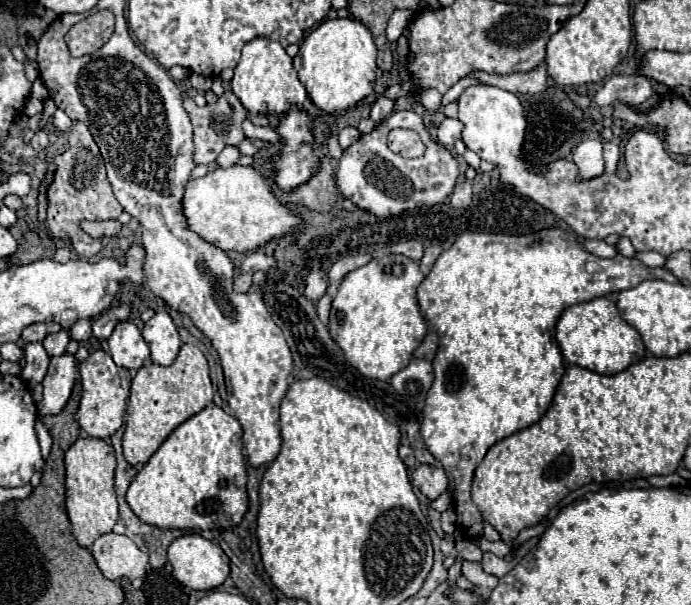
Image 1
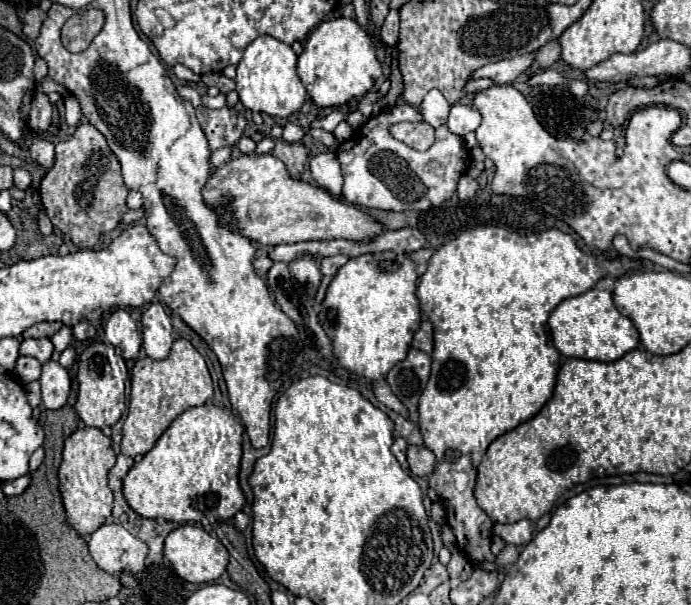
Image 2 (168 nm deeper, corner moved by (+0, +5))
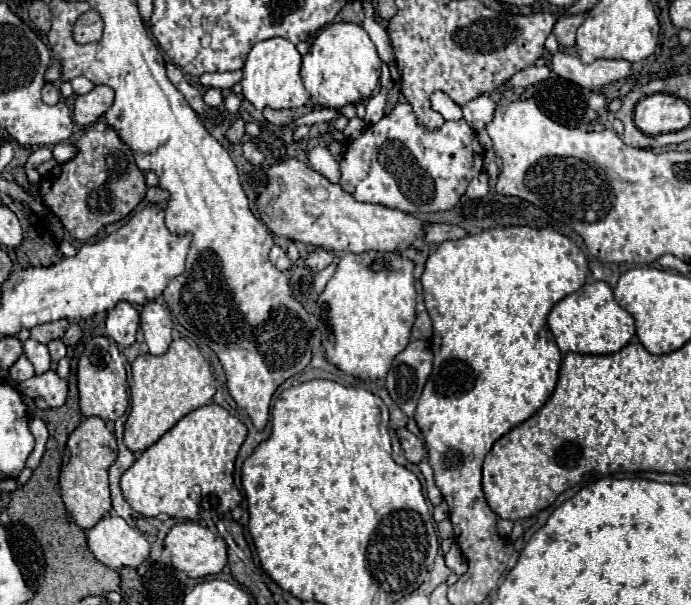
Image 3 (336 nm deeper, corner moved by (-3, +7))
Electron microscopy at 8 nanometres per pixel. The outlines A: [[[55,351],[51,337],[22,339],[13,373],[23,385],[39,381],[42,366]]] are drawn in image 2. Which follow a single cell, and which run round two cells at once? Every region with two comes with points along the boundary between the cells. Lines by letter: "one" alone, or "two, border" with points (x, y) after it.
A: two, border (19, 356), (32, 355), (42, 365)

